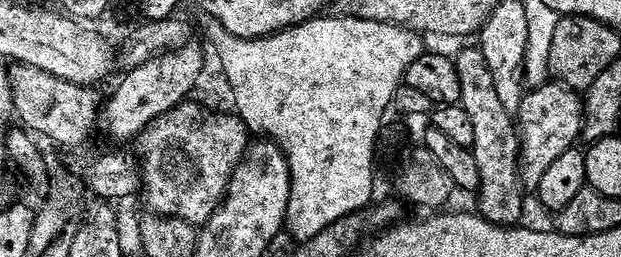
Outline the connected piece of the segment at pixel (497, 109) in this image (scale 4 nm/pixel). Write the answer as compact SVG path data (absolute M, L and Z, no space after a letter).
M479 48L461 50L455 54L457 71L459 72L459 92L461 93L460 105L463 112L471 119L475 140L471 147L475 156L475 165L479 168L479 184L475 191L477 197L476 213L488 222L498 222L501 226L516 226L522 221L521 213L525 210L525 198L521 177L517 172L517 156L520 153L520 139L517 133L517 124L514 115L503 103L495 92L495 80L491 80L491 68L487 68L487 60L483 60L483 52Z

